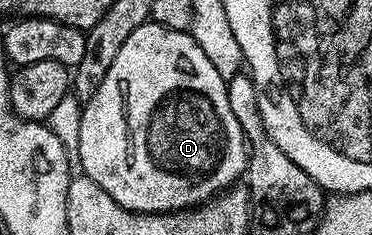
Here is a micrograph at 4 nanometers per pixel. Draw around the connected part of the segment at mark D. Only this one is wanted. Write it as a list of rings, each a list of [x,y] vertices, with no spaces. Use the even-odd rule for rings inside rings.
[[[151,19],[146,21],[144,25],[135,27],[135,31],[131,31],[131,35],[127,39],[127,43],[123,43],[123,47],[119,47],[119,55],[115,55],[115,63],[111,63],[111,71],[107,71],[107,79],[103,79],[103,83],[99,83],[99,91],[95,91],[95,95],[91,100],[84,102],[82,113],[82,123],[79,126],[79,159],[82,161],[82,171],[84,176],[91,178],[95,183],[99,183],[99,187],[103,187],[103,191],[107,191],[107,195],[111,195],[111,199],[115,199],[115,203],[119,203],[119,207],[123,207],[132,213],[175,213],[179,209],[187,209],[194,205],[202,205],[211,197],[216,197],[218,193],[238,184],[242,180],[247,164],[247,142],[243,131],[239,127],[239,119],[235,119],[235,115],[231,111],[231,103],[227,103],[227,87],[225,86],[226,78],[219,75],[219,71],[215,71],[215,66],[211,64],[211,59],[207,59],[207,55],[203,55],[203,47],[199,47],[199,43],[195,43],[192,32],[189,31],[171,31],[162,25],[156,25]]]

